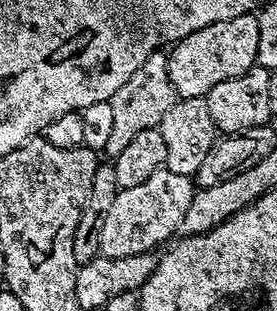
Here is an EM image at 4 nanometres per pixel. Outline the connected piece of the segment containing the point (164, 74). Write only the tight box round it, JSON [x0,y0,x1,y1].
[103,52,178,158]

